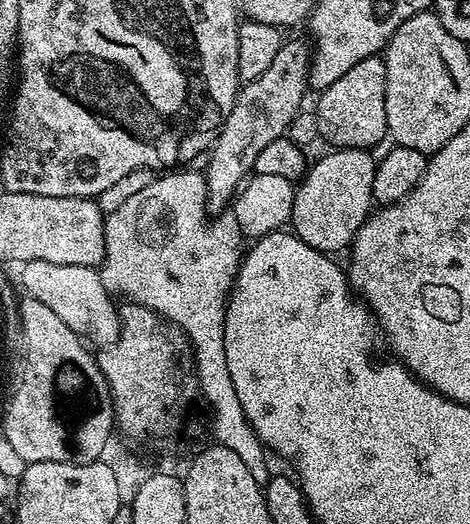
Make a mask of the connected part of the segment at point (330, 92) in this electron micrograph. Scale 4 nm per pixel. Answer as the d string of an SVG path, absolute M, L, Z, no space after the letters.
M377 55L370 59L362 59L362 63L354 63L346 75L341 75L330 87L326 87L320 94L314 106L319 140L329 141L329 146L338 149L366 149L375 150L380 140L388 137L388 124L386 123L386 67L383 56Z

